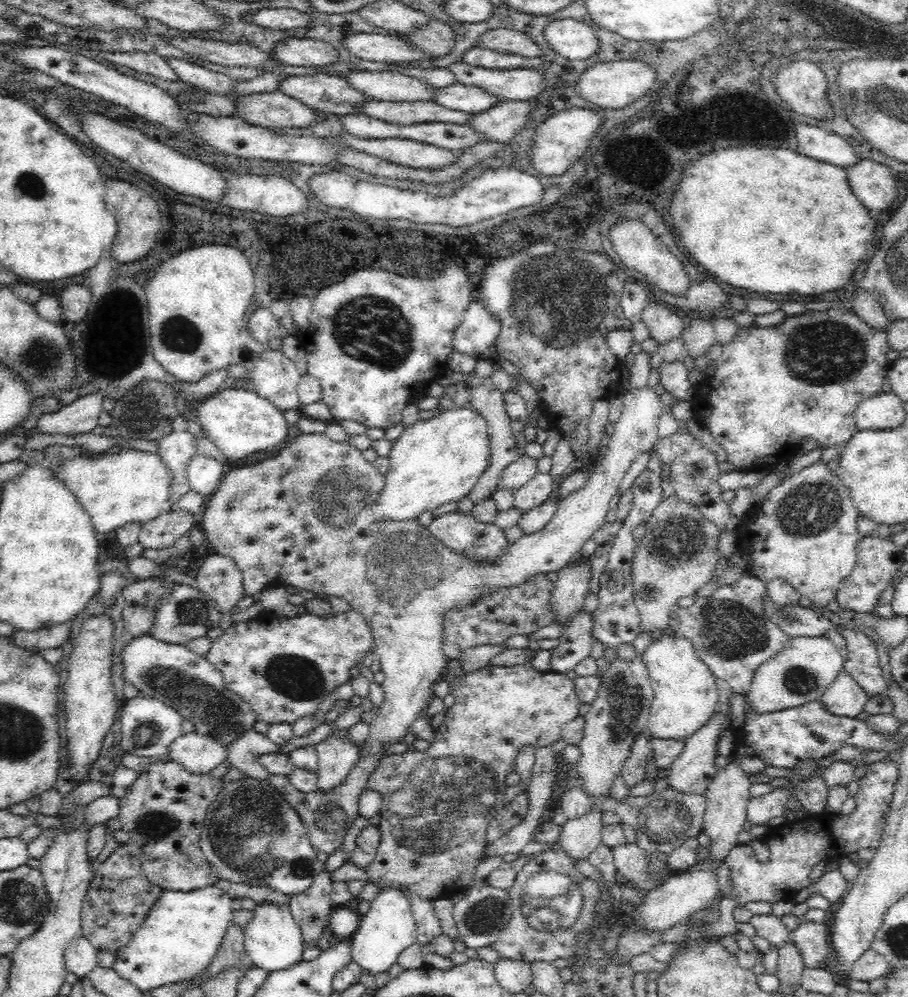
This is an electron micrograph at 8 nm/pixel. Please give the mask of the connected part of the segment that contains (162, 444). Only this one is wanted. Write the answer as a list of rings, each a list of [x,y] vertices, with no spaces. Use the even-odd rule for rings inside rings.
[[[188,431],[174,432],[158,441],[158,455],[168,468],[172,480],[168,484],[170,496],[168,501],[177,503],[181,496],[184,496],[191,488],[189,487],[187,468],[189,460],[195,455],[194,439]]]

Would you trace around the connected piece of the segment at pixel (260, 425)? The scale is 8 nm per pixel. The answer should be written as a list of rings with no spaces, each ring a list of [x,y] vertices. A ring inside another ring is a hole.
[[[234,386],[202,400],[196,406],[194,414],[204,429],[204,437],[214,443],[228,461],[240,460],[260,450],[274,450],[288,438],[282,410],[258,393],[235,389]]]

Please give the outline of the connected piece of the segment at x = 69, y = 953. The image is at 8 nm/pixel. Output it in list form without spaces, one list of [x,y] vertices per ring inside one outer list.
[[[76,935],[64,951],[67,971],[74,972],[78,980],[87,976],[97,965],[97,951],[97,948],[94,948],[94,945],[84,935]]]

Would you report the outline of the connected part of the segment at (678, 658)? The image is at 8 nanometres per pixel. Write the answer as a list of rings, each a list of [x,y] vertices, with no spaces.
[[[668,634],[646,648],[642,656],[653,690],[653,701],[646,727],[651,738],[682,740],[700,730],[721,704],[716,678],[702,660],[699,660],[692,642],[684,636]]]

